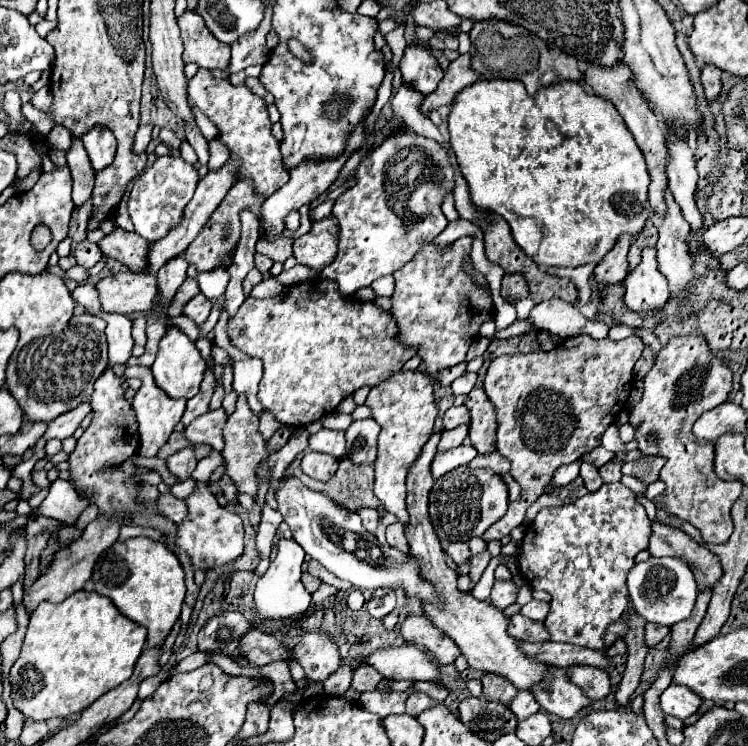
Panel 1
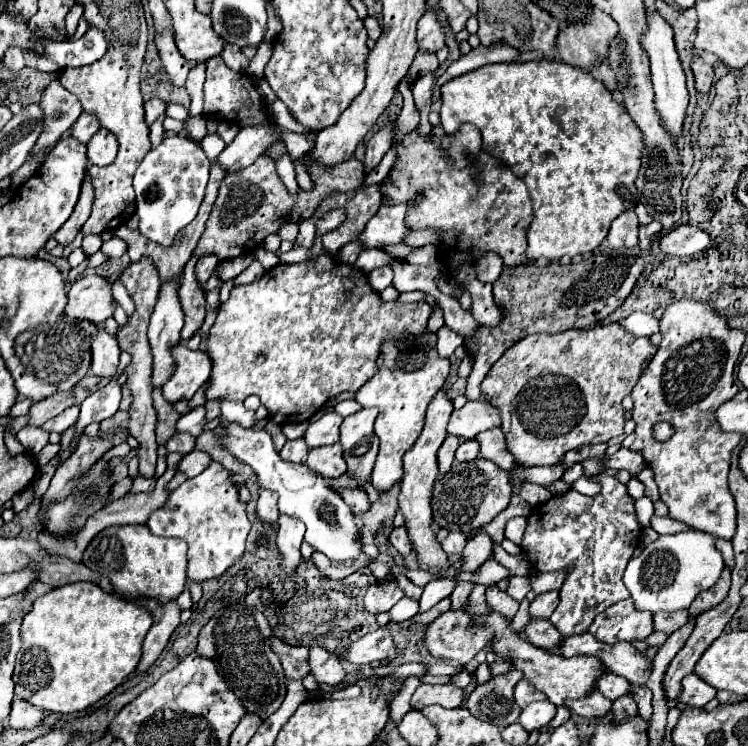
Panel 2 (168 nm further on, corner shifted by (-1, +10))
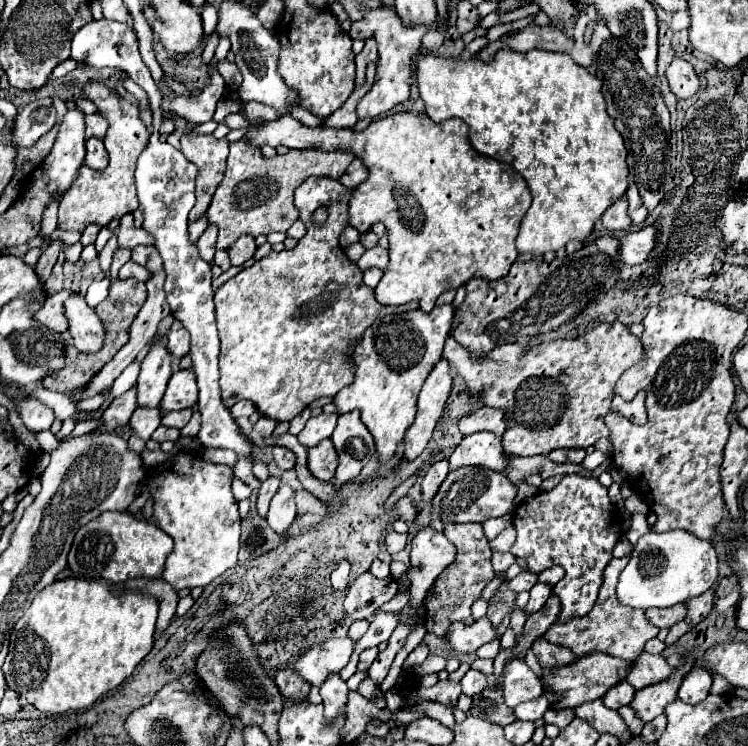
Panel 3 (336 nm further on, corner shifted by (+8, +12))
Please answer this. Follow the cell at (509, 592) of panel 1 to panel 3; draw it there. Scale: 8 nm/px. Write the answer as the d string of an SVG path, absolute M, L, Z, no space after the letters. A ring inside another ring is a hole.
M521 572L519 576L507 580L507 588L513 592L521 592L521 590L531 590L533 584L537 582L537 574L533 572Z

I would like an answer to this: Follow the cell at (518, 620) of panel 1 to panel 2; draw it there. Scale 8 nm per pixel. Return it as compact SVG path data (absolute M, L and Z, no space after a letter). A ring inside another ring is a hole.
M530 620L524 634L528 636L530 644L542 650L556 650L564 642L564 636L548 620Z

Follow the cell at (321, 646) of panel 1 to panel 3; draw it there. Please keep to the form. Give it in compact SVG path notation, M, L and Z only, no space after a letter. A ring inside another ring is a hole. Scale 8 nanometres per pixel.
M339 674L327 676L327 680L319 686L319 694L323 698L325 706L325 718L327 722L333 722L337 712L347 704L347 684L341 680Z

